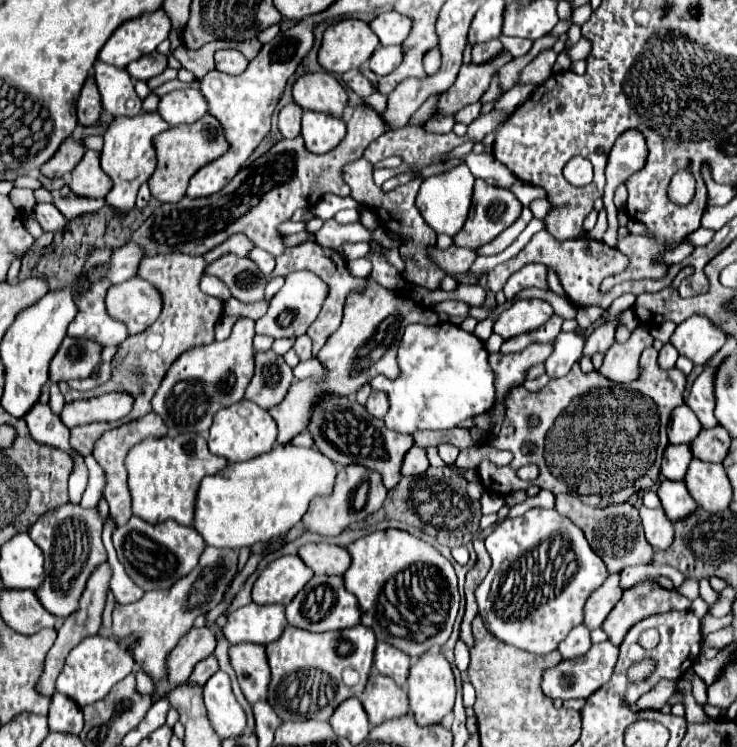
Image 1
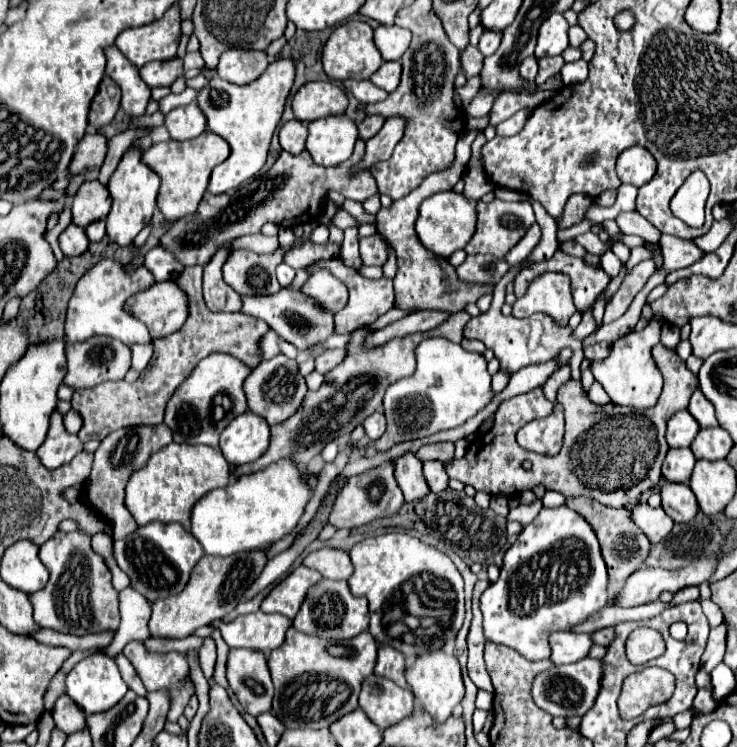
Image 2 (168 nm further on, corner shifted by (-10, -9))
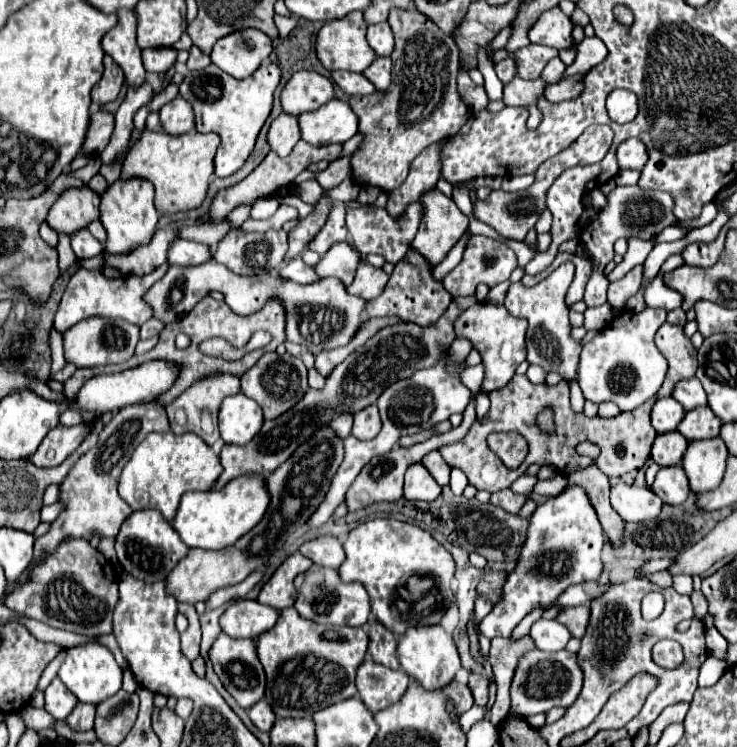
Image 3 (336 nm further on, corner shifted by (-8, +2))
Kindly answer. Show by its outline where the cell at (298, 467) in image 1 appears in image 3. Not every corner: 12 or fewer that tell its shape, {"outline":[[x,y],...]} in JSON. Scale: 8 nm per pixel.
{"outline":[[264,473],[184,493],[172,525],[188,547],[224,549],[270,509]]}

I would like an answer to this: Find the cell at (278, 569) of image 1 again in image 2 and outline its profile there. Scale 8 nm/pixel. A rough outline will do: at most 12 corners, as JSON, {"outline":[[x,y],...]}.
{"outline":[[300,564],[264,598],[260,610],[292,620],[320,572]]}

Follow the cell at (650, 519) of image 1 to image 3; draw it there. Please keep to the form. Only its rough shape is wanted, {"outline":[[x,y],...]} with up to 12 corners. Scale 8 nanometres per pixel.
{"outline":[[614,483],[612,507],[624,521],[658,519],[662,501],[648,487]]}

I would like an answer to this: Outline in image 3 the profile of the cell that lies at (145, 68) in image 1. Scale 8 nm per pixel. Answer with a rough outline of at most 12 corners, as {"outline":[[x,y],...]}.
{"outline":[[174,47],[144,49],[144,69],[158,75],[174,67]]}

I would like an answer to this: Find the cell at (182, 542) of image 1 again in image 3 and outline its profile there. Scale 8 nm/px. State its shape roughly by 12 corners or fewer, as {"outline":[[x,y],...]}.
{"outline":[[156,509],[134,511],[116,535],[122,569],[166,581],[190,547]]}

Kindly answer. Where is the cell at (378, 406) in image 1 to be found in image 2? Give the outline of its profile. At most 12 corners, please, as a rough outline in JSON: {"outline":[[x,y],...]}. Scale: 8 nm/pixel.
{"outline":[[382,412],[364,420],[366,436],[376,440],[386,430],[386,418]]}

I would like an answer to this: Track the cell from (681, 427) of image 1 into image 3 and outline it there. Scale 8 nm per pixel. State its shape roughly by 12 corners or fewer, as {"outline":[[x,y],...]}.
{"outline":[[674,397],[658,399],[652,411],[656,433],[678,429],[686,409]]}

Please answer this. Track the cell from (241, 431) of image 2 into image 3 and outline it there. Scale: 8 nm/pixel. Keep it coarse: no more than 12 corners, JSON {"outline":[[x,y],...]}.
{"outline":[[236,393],[222,401],[220,437],[246,445],[262,427],[262,409]]}

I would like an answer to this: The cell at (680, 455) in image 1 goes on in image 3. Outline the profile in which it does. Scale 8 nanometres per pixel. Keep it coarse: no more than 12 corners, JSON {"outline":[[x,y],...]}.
{"outline":[[678,431],[658,435],[652,459],[680,465],[688,441]]}

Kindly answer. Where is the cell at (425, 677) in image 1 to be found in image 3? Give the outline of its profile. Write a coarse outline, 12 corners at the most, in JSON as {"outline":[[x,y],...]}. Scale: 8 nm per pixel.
{"outline":[[442,625],[408,629],[400,667],[424,689],[444,689],[460,669]]}

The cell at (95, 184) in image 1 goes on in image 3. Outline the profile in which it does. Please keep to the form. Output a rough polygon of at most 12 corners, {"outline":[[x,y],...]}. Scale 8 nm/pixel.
{"outline":[[88,185],[70,187],[46,221],[72,235],[100,217],[100,197]]}

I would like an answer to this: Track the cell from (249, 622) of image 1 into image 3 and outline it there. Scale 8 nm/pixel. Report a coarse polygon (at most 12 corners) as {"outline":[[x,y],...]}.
{"outline":[[252,599],[222,613],[222,631],[256,641],[280,613]]}

